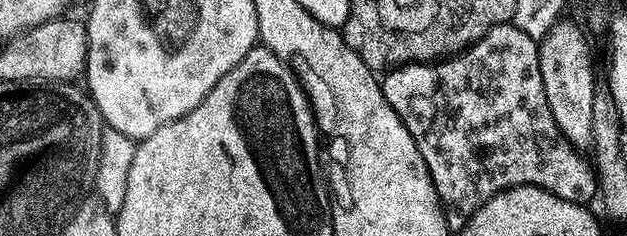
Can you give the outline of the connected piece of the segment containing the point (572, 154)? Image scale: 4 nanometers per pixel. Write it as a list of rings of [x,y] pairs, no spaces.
[[[514,24],[494,26],[479,42],[475,42],[466,50],[454,56],[436,61],[434,64],[430,62],[409,62],[405,66],[396,66],[382,75],[381,85],[385,100],[389,100],[393,112],[397,112],[397,116],[401,116],[405,128],[409,128],[409,136],[413,136],[421,156],[425,156],[425,164],[429,168],[429,176],[433,180],[439,201],[448,211],[456,210],[457,213],[463,214],[462,216],[470,216],[474,214],[478,206],[483,206],[493,196],[518,186],[536,186],[542,190],[553,192],[553,196],[561,196],[561,200],[569,200],[580,204],[590,203],[590,198],[593,197],[594,199],[596,197],[596,173],[589,165],[588,159],[586,162],[579,155],[582,153],[560,134],[557,124],[553,120],[553,112],[549,112],[549,100],[545,100],[545,84],[541,84],[539,42],[525,36],[525,32],[518,30]]]

